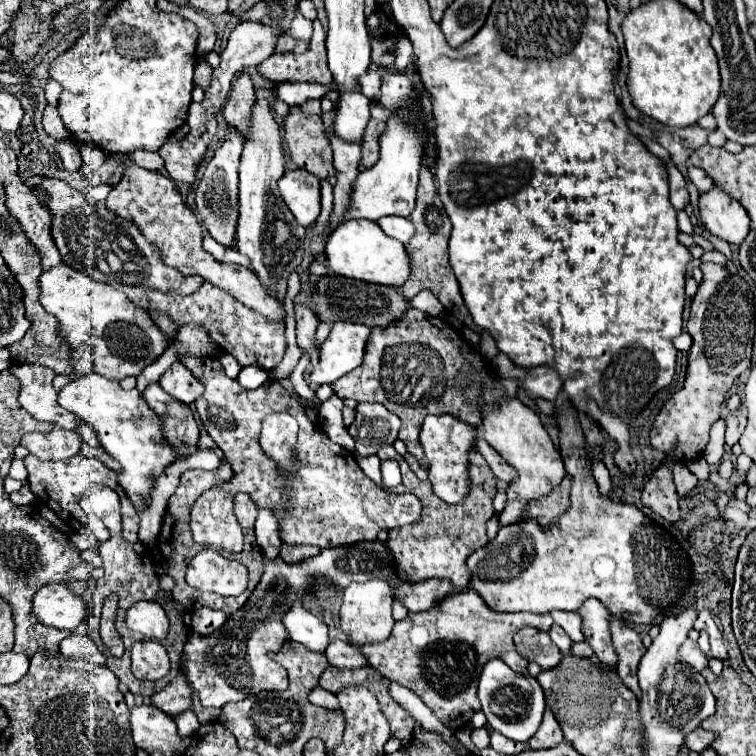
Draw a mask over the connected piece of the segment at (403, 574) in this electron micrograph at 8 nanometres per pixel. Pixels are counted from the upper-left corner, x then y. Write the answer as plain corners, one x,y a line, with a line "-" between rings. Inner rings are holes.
384,445
377,456
380,459
396,459
402,469
402,483
394,489
386,489
390,493
414,493
422,501
422,521
392,529
388,533
388,549
394,559
396,575
404,579
406,583
420,583
428,579
448,579
454,587
460,591
468,589
470,585
470,571
466,567
468,555
472,555
476,549
484,547
488,543
486,539
486,521
494,515
492,497
496,493
496,477
492,471
488,471
488,465
484,463
482,455
478,451
468,453
468,471
470,471
470,491
468,495
456,503
448,505
440,497
434,495
430,481
422,481
416,477
416,473
410,469
404,457
400,457
392,445

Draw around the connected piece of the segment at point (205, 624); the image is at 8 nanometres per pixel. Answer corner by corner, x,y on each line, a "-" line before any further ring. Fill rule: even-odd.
200,607
200,611
192,611
192,629
196,633
212,633
212,629
220,627
226,621
226,615
222,611
214,611
208,607

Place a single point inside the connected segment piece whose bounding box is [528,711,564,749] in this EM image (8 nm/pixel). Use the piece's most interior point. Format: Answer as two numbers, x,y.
549,735

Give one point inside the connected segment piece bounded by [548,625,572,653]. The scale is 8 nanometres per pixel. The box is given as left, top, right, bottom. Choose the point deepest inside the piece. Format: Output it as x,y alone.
557,634

